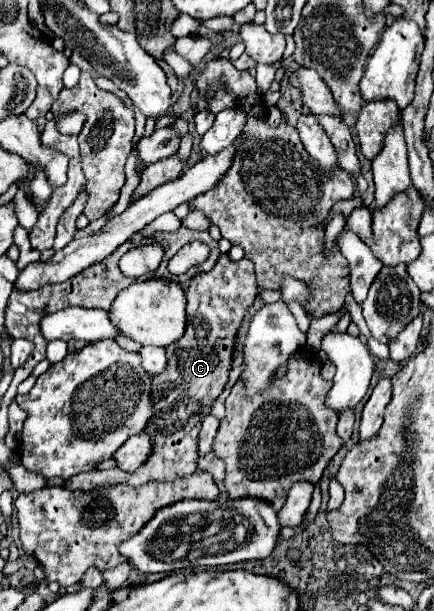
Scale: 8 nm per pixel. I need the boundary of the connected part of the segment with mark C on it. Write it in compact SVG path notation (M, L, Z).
M222 256L210 272L200 272L190 280L186 288L186 332L180 340L166 346L168 366L162 374L152 376L152 406L154 414L148 420L144 432L152 438L154 450L148 462L140 470L126 474L122 470L92 470L88 474L78 474L66 480L70 490L92 490L112 484L142 486L146 482L172 482L176 478L188 476L196 470L198 450L196 440L202 426L202 418L210 414L212 404L224 390L230 374L232 352L236 346L236 334L244 320L244 314L254 304L258 296L258 284L254 266L248 258L232 262Z

